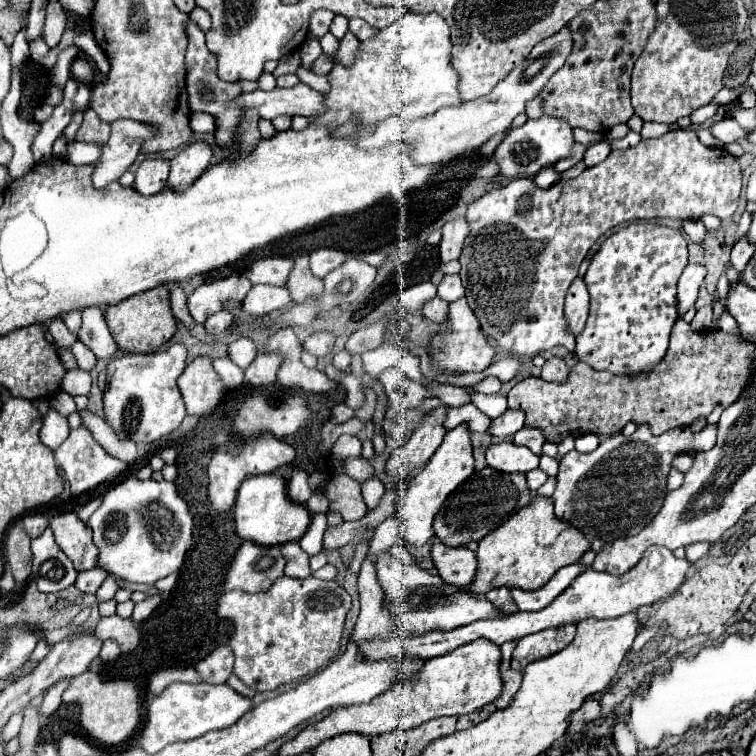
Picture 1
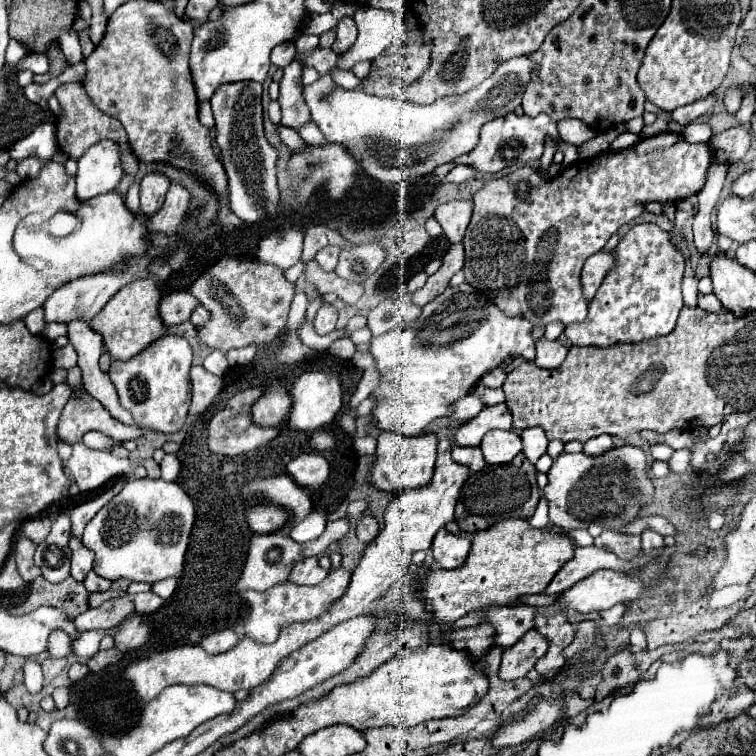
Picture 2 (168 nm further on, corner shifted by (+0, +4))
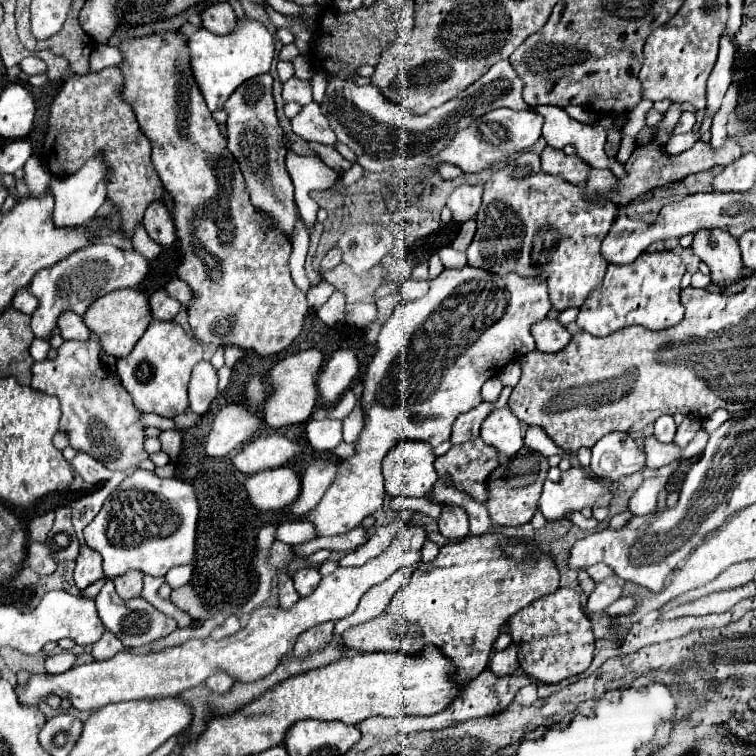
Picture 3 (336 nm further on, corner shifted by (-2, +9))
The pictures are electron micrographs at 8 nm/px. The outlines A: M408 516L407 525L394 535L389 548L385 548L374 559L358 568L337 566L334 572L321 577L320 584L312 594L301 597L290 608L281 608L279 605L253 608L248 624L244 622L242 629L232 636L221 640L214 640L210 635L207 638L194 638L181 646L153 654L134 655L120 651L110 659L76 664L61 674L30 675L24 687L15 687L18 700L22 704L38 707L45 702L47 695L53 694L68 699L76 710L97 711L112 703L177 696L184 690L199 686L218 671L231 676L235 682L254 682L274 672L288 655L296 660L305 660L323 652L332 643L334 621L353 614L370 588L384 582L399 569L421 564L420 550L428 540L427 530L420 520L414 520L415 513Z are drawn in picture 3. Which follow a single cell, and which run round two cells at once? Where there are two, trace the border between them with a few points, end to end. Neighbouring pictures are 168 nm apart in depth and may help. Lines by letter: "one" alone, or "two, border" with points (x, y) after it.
A: two, border (333, 621), (329, 620), (308, 628), (296, 640), (292, 654)

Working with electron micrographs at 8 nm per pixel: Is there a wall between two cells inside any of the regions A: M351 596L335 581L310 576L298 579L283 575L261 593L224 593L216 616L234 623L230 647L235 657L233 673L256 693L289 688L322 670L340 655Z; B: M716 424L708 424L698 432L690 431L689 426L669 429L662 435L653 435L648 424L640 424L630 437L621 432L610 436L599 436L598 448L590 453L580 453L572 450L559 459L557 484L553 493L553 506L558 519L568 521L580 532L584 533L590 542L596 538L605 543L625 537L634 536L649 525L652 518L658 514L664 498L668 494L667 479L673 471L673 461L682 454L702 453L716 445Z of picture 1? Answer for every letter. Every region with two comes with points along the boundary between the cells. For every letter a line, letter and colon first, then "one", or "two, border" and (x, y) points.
A: one
B: one

